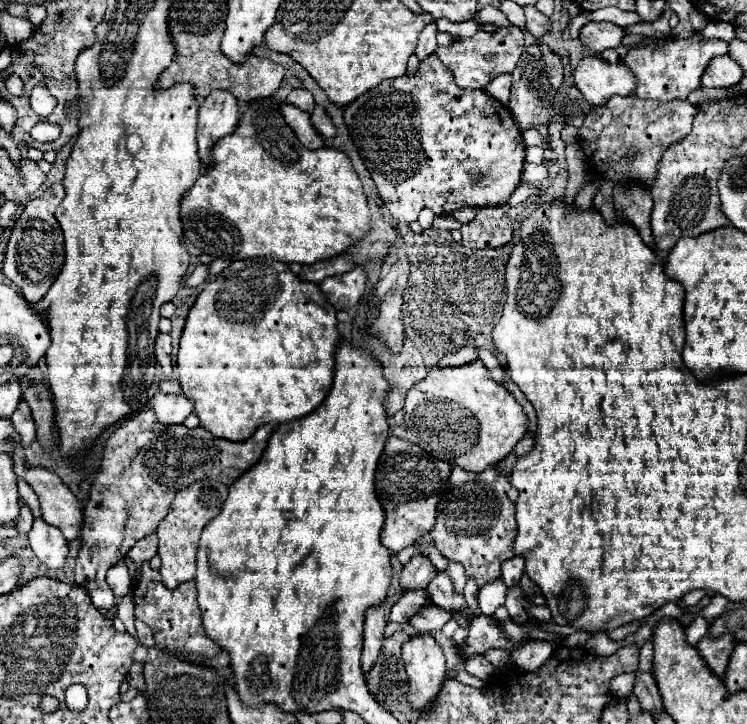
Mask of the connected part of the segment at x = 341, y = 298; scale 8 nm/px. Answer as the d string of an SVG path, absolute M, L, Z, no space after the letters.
M356 266L354 270L346 272L346 274L326 278L320 284L320 288L336 310L348 310L348 308L356 306L360 302L360 298L364 296L366 282L368 282L366 270L362 266Z

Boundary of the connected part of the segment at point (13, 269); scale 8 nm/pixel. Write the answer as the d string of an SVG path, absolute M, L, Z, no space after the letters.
M62 182L52 184L40 198L34 198L26 204L16 226L12 228L12 236L6 248L4 274L16 284L16 288L24 294L28 302L38 302L44 298L64 264L64 236L60 224L54 218L54 210L62 198Z

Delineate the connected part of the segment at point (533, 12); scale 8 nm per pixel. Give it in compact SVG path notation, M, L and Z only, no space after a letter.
M524 6L524 14L526 14L526 28L532 36L540 38L550 30L550 18L544 16L536 6Z

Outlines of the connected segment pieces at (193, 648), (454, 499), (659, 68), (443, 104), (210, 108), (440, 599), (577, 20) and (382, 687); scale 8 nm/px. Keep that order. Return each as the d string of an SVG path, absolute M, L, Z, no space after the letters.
M146 562L140 568L138 580L134 584L134 604L136 604L134 614L136 614L136 618L140 618L144 624L148 624L152 628L156 648L160 652L168 654L170 658L178 658L178 660L186 660L186 662L192 662L192 660L186 658L190 654L196 654L196 656L202 656L204 660L210 660L222 650L218 646L218 642L214 642L212 638L208 638L204 634L194 584L196 582L190 580L186 584L180 584L176 590L168 590L160 582L160 572L154 570L150 566L150 562Z
M452 466L448 492L438 504L436 526L430 530L430 538L442 556L462 562L466 576L474 576L478 586L500 578L500 564L514 556L512 542L516 538L516 494L518 492L508 478L492 466L476 474L460 466Z
M696 32L692 38L662 38L662 40L652 40L646 46L640 48L630 48L624 64L632 70L636 76L636 88L634 96L644 98L644 100L658 100L658 102L668 102L668 100L686 100L686 96L694 90L698 90L700 78L710 64L712 58L728 54L728 42L726 40L706 40L702 32Z
M434 54L420 60L416 74L384 80L350 102L344 108L344 122L360 158L376 182L380 198L390 214L404 224L414 222L422 208L434 210L436 216L448 216L468 206L504 204L522 174L524 144L510 110L486 94L486 90L462 90L456 86L452 72Z
M212 90L198 110L198 156L204 166L210 164L210 150L216 140L234 132L240 112L236 98L228 90Z
M446 570L438 572L438 576L428 584L426 590L428 590L428 596L430 596L432 604L436 604L436 606L440 606L444 610L450 610L450 612L468 610L464 596L454 590L454 584L452 584Z
M585 13L572 18L569 22L571 38L575 39L578 36L580 28L591 20L590 16L588 14L585 15Z
M394 632L392 636L384 638L380 656L370 672L364 674L370 694L376 698L382 694L396 696L396 700L406 700L408 694L408 678L404 670L404 662L400 656L400 646L410 636L406 632Z

